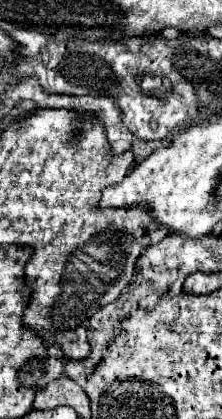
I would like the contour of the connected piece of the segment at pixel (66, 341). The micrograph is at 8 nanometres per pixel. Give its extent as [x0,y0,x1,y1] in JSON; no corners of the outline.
[45,327,89,361]

